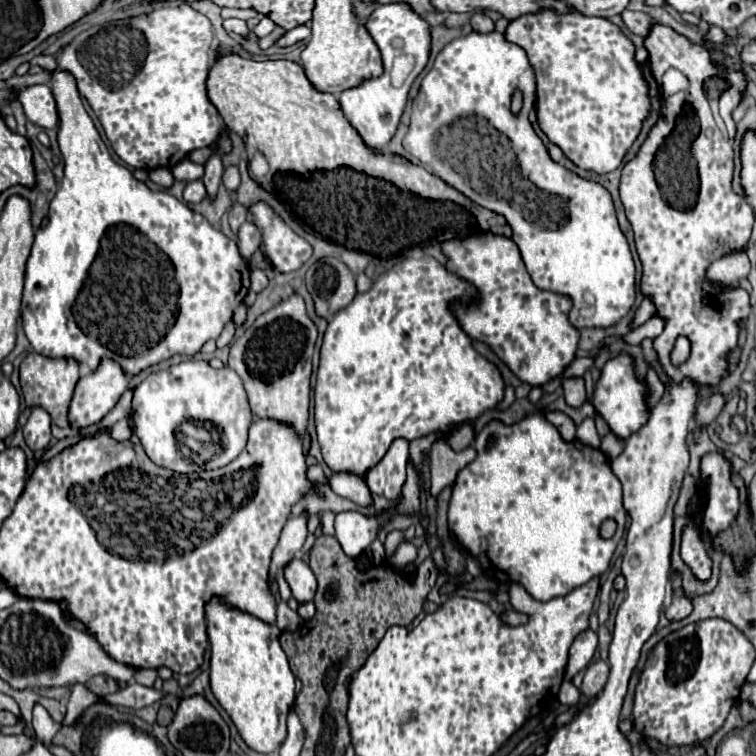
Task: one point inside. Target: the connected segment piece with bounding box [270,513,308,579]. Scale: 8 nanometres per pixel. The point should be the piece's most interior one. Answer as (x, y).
(294, 533)

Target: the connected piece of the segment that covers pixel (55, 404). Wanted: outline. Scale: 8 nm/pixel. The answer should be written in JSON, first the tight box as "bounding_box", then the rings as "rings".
{"bounding_box":[20,353,78,427],"rings":[[[28,353],[20,365],[20,385],[28,407],[42,407],[48,411],[58,427],[68,427],[68,405],[78,381],[78,361],[50,359],[38,353]]]}

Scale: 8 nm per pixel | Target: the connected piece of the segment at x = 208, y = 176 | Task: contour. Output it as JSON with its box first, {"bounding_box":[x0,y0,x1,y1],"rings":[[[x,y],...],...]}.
{"bounding_box":[202,153,224,201],"rings":[[[214,153],[214,155],[204,163],[204,167],[206,167],[206,173],[204,173],[202,181],[204,181],[204,185],[206,185],[208,199],[214,201],[214,197],[216,197],[216,193],[218,193],[218,185],[220,185],[220,181],[222,181],[222,171],[224,171],[220,155]]]}

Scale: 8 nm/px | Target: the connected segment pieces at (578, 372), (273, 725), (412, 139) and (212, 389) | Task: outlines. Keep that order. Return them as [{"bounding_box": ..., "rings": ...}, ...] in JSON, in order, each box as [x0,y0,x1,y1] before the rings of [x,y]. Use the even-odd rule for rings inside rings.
[{"bounding_box":[562,357,594,377],"rings":[[[580,357],[580,359],[574,359],[574,361],[570,363],[570,367],[568,367],[562,375],[564,375],[564,377],[582,377],[584,371],[586,371],[588,367],[592,367],[592,363],[594,363],[592,357]]]},{"bounding_box":[206,597,294,753],"rings":[[[220,597],[206,603],[210,643],[210,685],[238,733],[258,753],[274,753],[286,737],[286,715],[294,705],[294,675],[280,647],[280,629],[230,607]]]},{"bounding_box":[404,31,636,329],"rings":[[[472,31],[470,35],[448,43],[438,53],[434,67],[422,79],[420,93],[414,99],[412,123],[404,137],[404,147],[434,175],[464,193],[468,199],[506,217],[514,231],[512,239],[520,247],[534,285],[572,299],[574,305],[570,311],[570,323],[576,329],[610,327],[630,311],[636,295],[636,267],[628,241],[618,227],[608,189],[600,183],[582,179],[552,161],[548,149],[528,119],[534,103],[536,79],[526,51],[520,45],[506,41],[506,37],[498,31]],[[516,89],[524,93],[524,107],[518,115],[512,115],[510,97]]]},{"bounding_box":[132,361,252,473],"rings":[[[182,361],[168,369],[150,373],[136,389],[132,399],[132,421],[134,431],[148,453],[148,457],[166,469],[176,473],[190,473],[188,461],[180,455],[176,443],[176,427],[186,419],[208,419],[216,423],[222,433],[222,455],[216,455],[208,461],[208,469],[218,469],[234,461],[248,441],[248,427],[252,423],[252,411],[248,403],[248,395],[244,383],[240,381],[238,373],[222,367],[214,369],[208,361]]]}]

